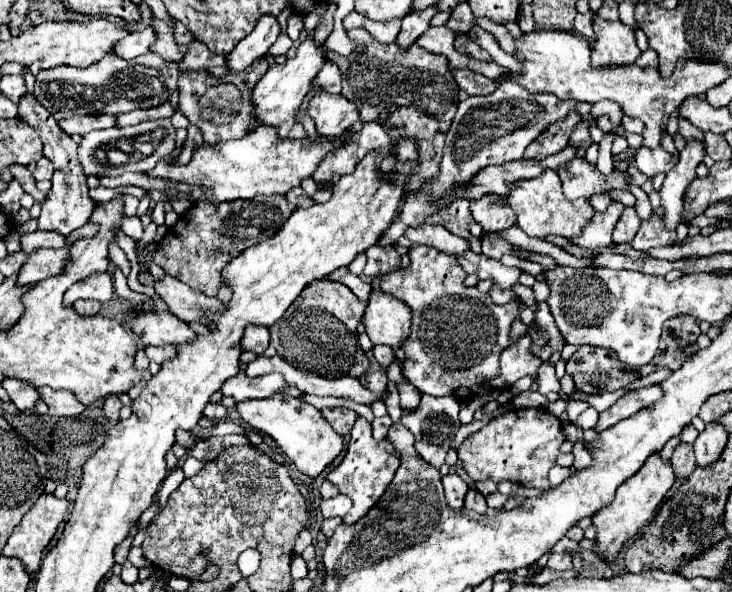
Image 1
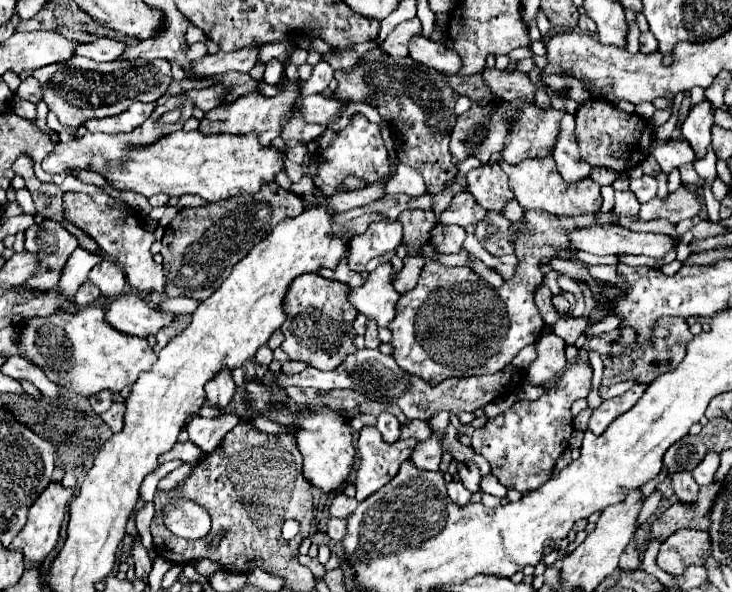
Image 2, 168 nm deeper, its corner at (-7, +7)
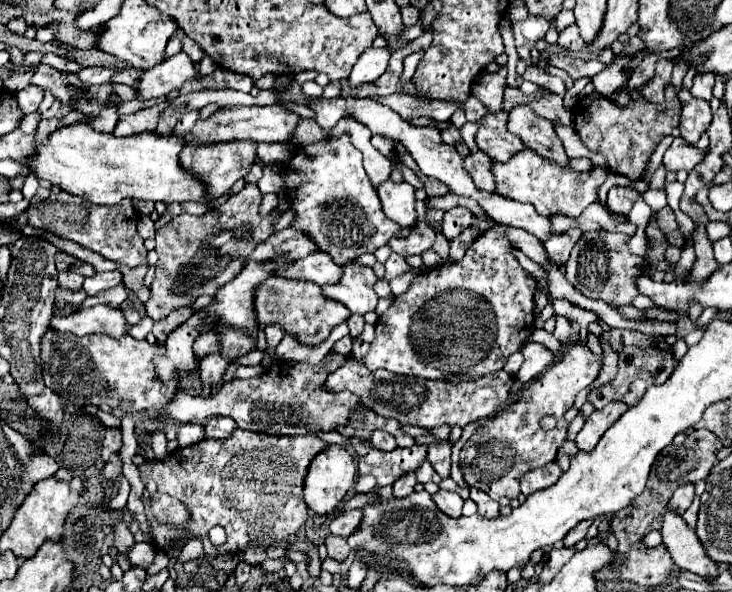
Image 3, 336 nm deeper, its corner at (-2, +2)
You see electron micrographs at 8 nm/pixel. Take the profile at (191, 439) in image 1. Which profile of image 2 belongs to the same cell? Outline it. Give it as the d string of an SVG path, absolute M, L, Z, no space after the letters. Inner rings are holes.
M222 412L218 418L202 418L202 416L194 416L190 420L190 424L186 426L188 432L188 440L192 444L196 444L202 450L214 450L220 440L240 422L240 418L236 414L226 414Z

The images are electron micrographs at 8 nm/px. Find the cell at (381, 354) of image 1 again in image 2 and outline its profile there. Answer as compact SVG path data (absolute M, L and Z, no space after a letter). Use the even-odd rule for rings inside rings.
M372 318L366 320L364 344L366 344L366 348L378 348L378 346L380 346L380 340L378 340L378 324L376 324Z

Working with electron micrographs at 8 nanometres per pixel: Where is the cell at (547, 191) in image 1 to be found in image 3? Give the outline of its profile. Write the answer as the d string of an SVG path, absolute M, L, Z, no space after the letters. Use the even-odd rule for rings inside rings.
M531 149L513 155L507 163L493 163L493 175L497 179L497 193L521 203L531 203L539 215L551 217L553 213L565 213L567 217L579 217L583 209L597 201L597 191L607 179L607 171L597 165L591 173L575 173L571 169L557 169Z

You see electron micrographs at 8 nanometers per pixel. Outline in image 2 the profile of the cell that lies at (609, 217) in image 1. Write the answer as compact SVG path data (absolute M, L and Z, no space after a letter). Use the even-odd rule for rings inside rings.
M528 210L528 212L524 212L522 222L514 222L514 224L510 226L512 238L514 238L514 254L516 254L516 258L518 258L518 266L516 266L516 270L514 270L514 276L512 276L510 280L504 280L504 284L498 286L498 288L492 286L492 284L488 284L488 282L484 282L482 278L478 278L478 276L476 276L472 270L468 270L468 268L446 268L446 266L436 264L436 262L432 260L434 250L426 244L426 246L424 246L424 256L426 256L428 260L426 260L426 266L424 266L422 272L420 272L418 286L396 302L396 318L388 324L388 330L392 332L392 340L390 340L390 346L394 348L392 356L394 356L394 360L398 362L398 366L402 366L406 372L410 372L410 374L414 374L414 376L420 376L422 380L426 380L426 384L438 384L438 382L442 382L442 380L446 380L446 378L458 378L458 376L496 374L496 372L500 372L502 368L506 368L506 364L510 364L510 362L514 360L514 356L516 356L524 346L534 344L534 342L538 340L538 336L542 334L542 330L544 330L544 320L540 318L540 312L538 312L538 308L536 308L536 304L534 304L534 294L536 294L536 290L538 290L538 286L542 284L542 278L544 278L540 266L542 266L542 264L548 264L548 262L554 258L554 254L556 254L558 250L570 248L570 240L566 240L566 228L580 228L580 226L596 224L596 222L600 222L600 224L610 224L610 214L584 214L584 216L580 214L580 216L566 218L566 216L546 214L544 210Z

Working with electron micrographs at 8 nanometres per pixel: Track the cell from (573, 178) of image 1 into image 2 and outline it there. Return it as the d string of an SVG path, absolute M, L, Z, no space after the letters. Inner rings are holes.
M564 114L560 120L560 132L552 148L552 158L556 160L558 172L568 182L576 182L590 176L592 166L580 158L580 150L574 136L574 114Z

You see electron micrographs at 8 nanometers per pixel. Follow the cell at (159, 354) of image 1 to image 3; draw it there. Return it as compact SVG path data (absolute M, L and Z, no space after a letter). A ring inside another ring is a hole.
M181 307L181 309L173 311L169 317L165 317L165 319L161 319L161 321L157 321L157 323L153 325L153 335L155 335L157 343L159 343L159 345L163 345L163 341L167 339L167 335L169 335L173 329L177 329L181 323L185 323L191 315L193 315L191 307Z

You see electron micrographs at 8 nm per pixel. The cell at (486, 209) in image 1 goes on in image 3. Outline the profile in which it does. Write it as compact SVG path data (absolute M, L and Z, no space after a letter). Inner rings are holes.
M477 151L465 157L465 171L473 177L475 187L487 193L495 193L495 187L497 187L493 171L491 171L491 163L493 163L491 157L485 155L483 151Z

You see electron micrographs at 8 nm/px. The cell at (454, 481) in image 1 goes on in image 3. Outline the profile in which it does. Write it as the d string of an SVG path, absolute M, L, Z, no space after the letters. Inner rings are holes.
M437 491L433 495L433 501L437 503L437 507L447 513L449 517L461 517L461 509L463 509L463 499L453 493L453 491Z

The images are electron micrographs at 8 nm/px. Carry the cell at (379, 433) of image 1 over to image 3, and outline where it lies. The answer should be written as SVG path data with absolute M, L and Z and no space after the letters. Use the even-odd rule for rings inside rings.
M379 429L373 431L371 443L373 443L373 447L377 447L377 449L381 449L381 451L393 451L393 449L397 447L393 435L389 435L389 433L385 433L385 431L379 431Z

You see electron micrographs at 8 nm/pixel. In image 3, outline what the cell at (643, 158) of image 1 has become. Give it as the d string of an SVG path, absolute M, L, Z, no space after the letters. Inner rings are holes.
M681 137L673 139L671 147L665 151L665 157L663 157L663 165L667 171L691 171L701 159L703 159L705 151L693 147L693 145L687 145Z

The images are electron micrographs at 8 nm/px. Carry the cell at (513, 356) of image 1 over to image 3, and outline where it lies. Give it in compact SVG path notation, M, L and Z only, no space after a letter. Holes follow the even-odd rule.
M349 357L345 365L333 371L327 381L325 389L329 391L351 391L355 393L367 409L373 409L377 415L397 419L401 425L417 425L417 427L439 427L443 423L453 425L467 425L469 421L489 417L507 405L509 391L513 387L513 377L505 371L489 373L479 377L477 381L431 381L431 379L417 379L417 377L403 377L389 371L369 371L363 361Z

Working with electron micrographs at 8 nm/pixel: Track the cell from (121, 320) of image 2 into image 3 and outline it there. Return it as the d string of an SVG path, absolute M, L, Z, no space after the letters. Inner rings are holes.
M105 305L81 309L69 317L53 317L51 327L57 331L77 333L79 337L91 335L91 333L123 337L131 329L131 325L127 323L127 319L123 315L123 309L109 309Z

